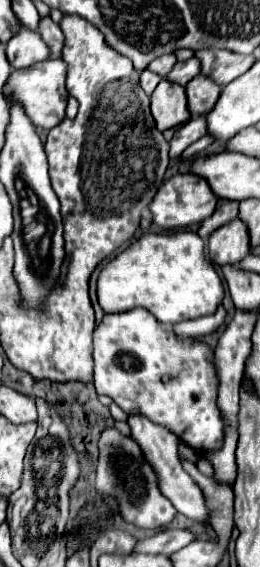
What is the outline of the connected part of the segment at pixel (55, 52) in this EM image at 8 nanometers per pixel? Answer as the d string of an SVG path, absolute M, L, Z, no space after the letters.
M45 18L39 24L39 34L41 34L43 42L49 46L51 58L59 58L61 50L63 50L63 38L65 38L63 32L61 32L61 28L51 18Z

